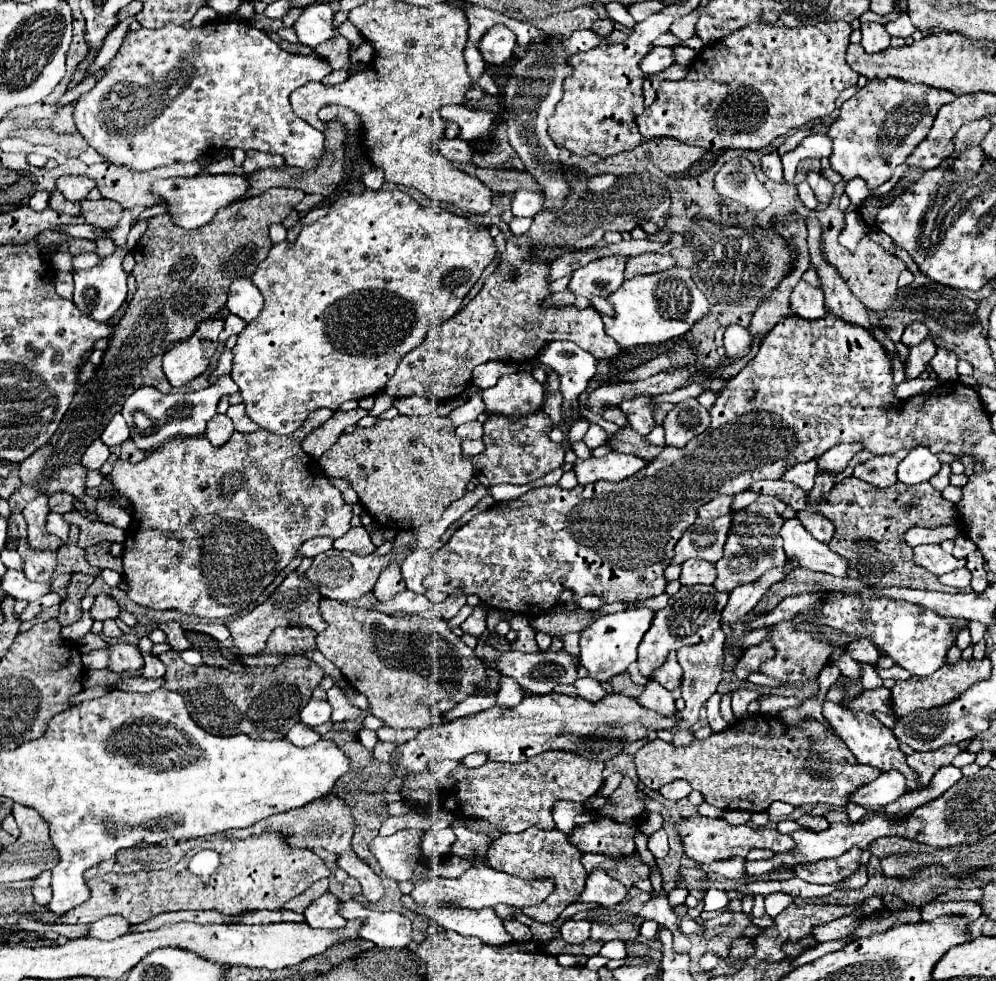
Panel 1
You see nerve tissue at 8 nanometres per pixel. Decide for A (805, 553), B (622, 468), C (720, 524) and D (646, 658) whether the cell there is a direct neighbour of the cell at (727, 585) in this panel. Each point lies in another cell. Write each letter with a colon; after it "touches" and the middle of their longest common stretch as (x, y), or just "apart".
A: touches (782, 540)
B: apart
C: touches (726, 539)
D: touches (718, 590)

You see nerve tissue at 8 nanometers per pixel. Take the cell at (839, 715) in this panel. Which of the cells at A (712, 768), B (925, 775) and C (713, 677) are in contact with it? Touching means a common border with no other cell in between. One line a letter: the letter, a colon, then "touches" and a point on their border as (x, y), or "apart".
A: touches (851, 751)
B: touches (914, 770)
C: apart

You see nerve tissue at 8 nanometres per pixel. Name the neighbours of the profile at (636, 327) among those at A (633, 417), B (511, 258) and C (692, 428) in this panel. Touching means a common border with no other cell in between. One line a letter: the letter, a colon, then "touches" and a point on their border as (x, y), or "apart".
A: apart
B: touches (610, 335)
C: apart

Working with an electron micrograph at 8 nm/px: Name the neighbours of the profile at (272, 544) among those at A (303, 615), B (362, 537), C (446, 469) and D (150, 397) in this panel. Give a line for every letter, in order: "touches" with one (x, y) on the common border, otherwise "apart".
A: touches (234, 616)
B: touches (342, 535)
C: touches (322, 469)
D: touches (174, 438)

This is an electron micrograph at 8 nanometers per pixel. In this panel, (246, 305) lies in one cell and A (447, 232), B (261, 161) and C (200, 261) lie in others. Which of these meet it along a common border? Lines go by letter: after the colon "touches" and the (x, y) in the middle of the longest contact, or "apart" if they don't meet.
A: touches (262, 297)
B: apart
C: touches (230, 284)

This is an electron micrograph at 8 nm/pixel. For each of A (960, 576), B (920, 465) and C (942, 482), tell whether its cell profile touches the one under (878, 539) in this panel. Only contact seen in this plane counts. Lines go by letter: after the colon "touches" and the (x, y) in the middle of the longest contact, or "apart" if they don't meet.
A: touches (940, 582)
B: touches (902, 481)
C: touches (934, 487)

